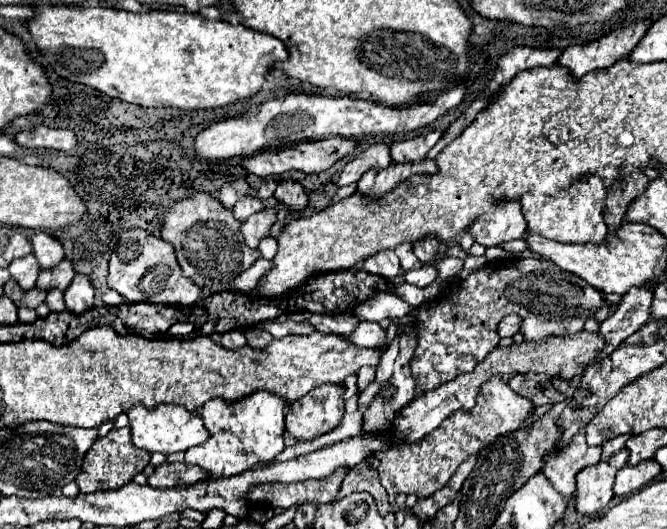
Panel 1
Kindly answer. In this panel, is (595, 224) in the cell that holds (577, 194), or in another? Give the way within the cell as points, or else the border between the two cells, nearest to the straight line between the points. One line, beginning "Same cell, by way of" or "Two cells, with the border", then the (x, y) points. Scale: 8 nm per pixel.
Same cell, by way of (591, 209)

